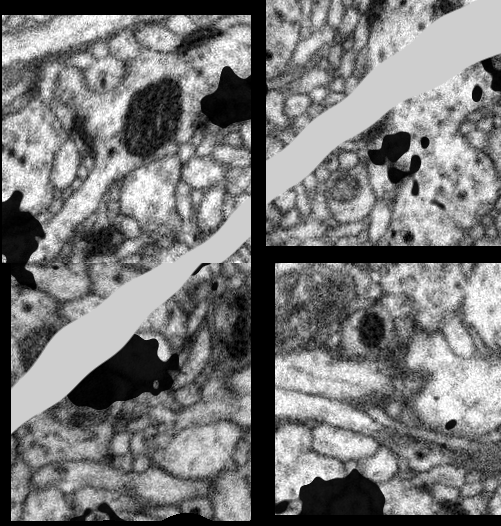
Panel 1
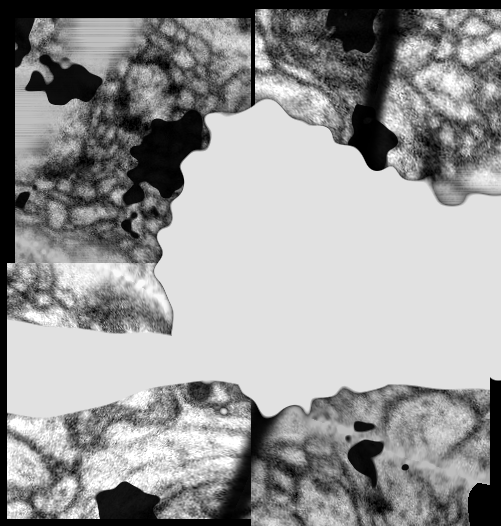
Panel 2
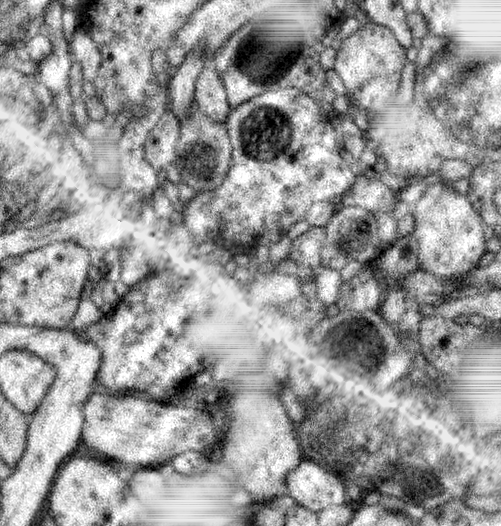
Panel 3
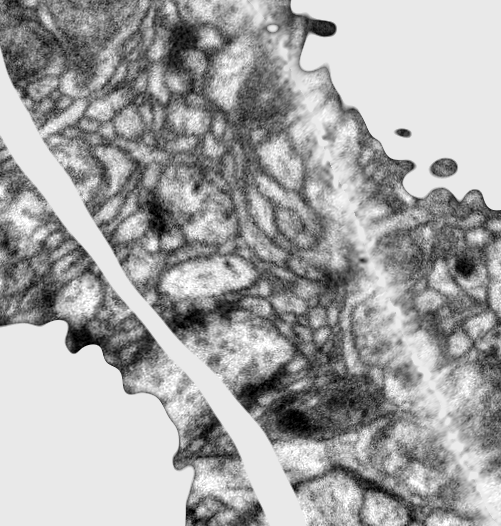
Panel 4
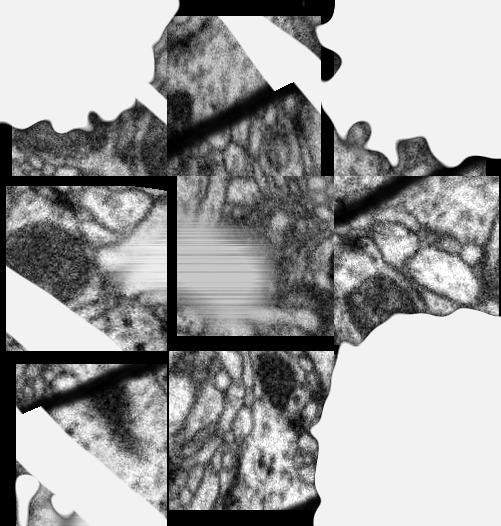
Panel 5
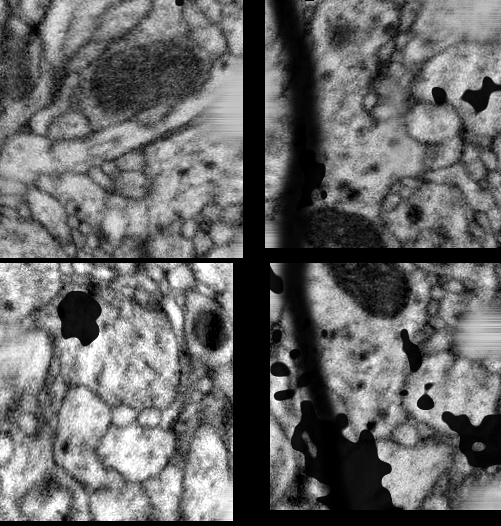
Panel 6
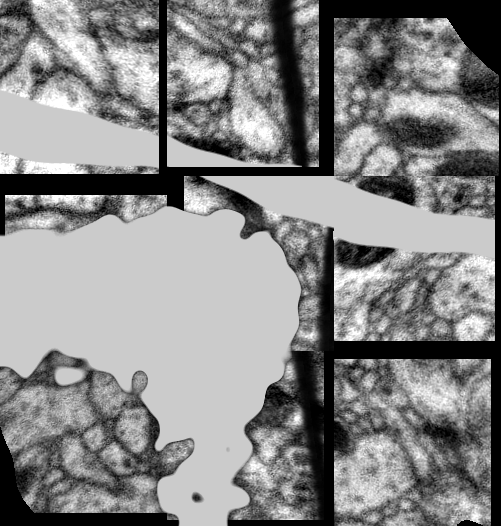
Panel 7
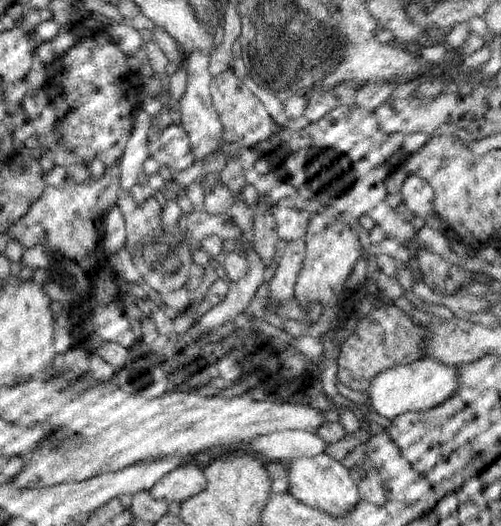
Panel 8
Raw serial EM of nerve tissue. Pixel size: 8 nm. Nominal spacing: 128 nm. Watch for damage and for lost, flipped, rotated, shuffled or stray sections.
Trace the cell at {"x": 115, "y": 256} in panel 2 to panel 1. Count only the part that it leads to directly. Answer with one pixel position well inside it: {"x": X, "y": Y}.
{"x": 500, "y": 305}

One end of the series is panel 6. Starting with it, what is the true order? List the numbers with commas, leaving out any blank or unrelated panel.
6, 5, 1, 8, 2, 4, 7, 3

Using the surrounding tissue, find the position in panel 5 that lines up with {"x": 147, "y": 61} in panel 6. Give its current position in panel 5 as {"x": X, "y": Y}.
{"x": 24, "y": 245}

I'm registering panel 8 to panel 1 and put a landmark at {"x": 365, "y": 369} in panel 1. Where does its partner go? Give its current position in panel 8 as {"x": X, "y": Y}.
{"x": 154, "y": 416}

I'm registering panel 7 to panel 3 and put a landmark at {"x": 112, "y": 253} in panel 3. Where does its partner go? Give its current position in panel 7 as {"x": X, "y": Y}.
{"x": 229, "y": 120}

